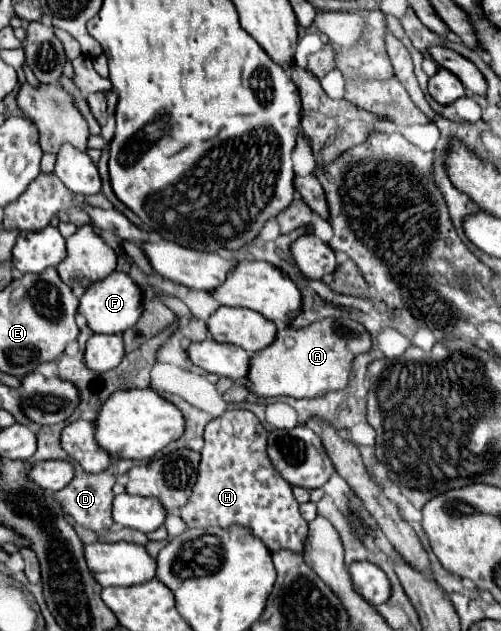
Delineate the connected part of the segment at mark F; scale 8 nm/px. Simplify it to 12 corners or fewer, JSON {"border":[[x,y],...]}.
{"border":[[113,272],[79,300],[95,334],[123,334],[139,320],[141,288]]}

